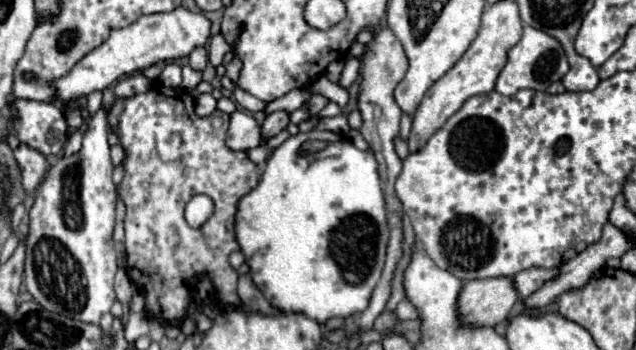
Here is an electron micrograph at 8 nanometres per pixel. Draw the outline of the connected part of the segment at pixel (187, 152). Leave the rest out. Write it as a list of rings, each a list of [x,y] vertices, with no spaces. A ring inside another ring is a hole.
[[[157,86],[157,88],[151,88],[149,92],[145,94],[137,94],[133,98],[127,98],[123,102],[123,112],[119,116],[119,140],[121,140],[121,146],[127,150],[127,162],[125,162],[125,176],[121,180],[121,184],[117,186],[117,192],[119,196],[123,198],[125,202],[125,208],[127,208],[127,214],[125,214],[125,250],[127,250],[127,274],[131,278],[131,282],[143,292],[145,296],[145,308],[151,316],[155,316],[157,320],[161,320],[163,324],[181,324],[183,318],[185,318],[185,310],[187,310],[187,304],[191,302],[191,294],[193,294],[193,286],[197,284],[197,278],[201,276],[209,276],[211,282],[215,284],[215,296],[217,300],[223,304],[223,306],[241,306],[245,308],[239,298],[237,298],[237,272],[229,266],[227,258],[231,252],[239,250],[237,246],[237,238],[235,238],[235,216],[237,216],[237,202],[249,194],[257,182],[259,182],[259,166],[253,164],[251,160],[247,160],[247,154],[245,152],[233,152],[227,148],[225,144],[225,134],[227,134],[227,128],[229,128],[229,114],[221,112],[221,110],[215,110],[211,116],[207,118],[199,118],[195,114],[195,100],[189,96],[187,90],[183,88],[165,88],[165,86]],[[197,194],[207,194],[213,202],[215,202],[215,214],[197,230],[193,230],[187,222],[185,222],[185,216],[183,216],[183,210],[187,206],[187,202],[197,196]]]

